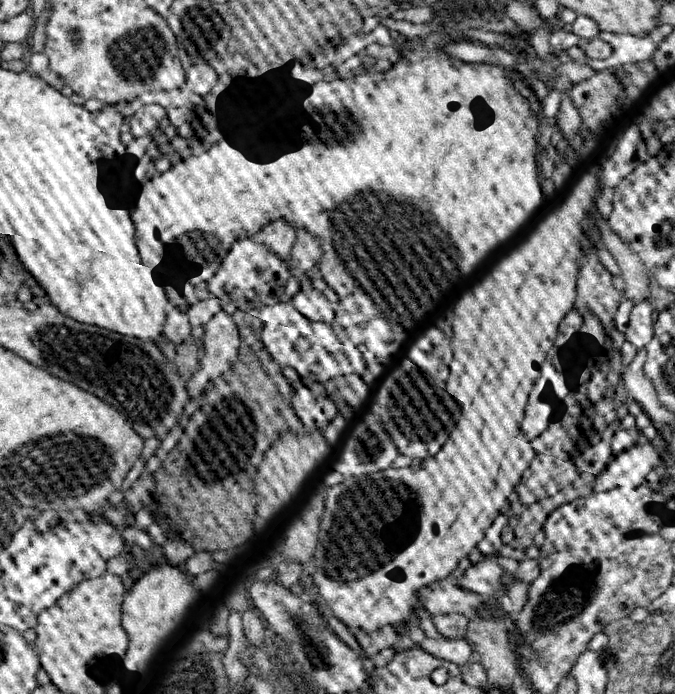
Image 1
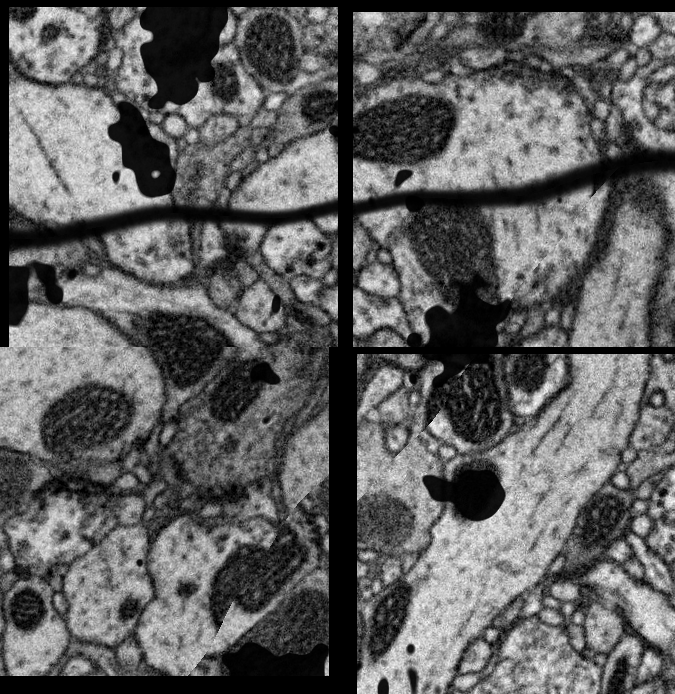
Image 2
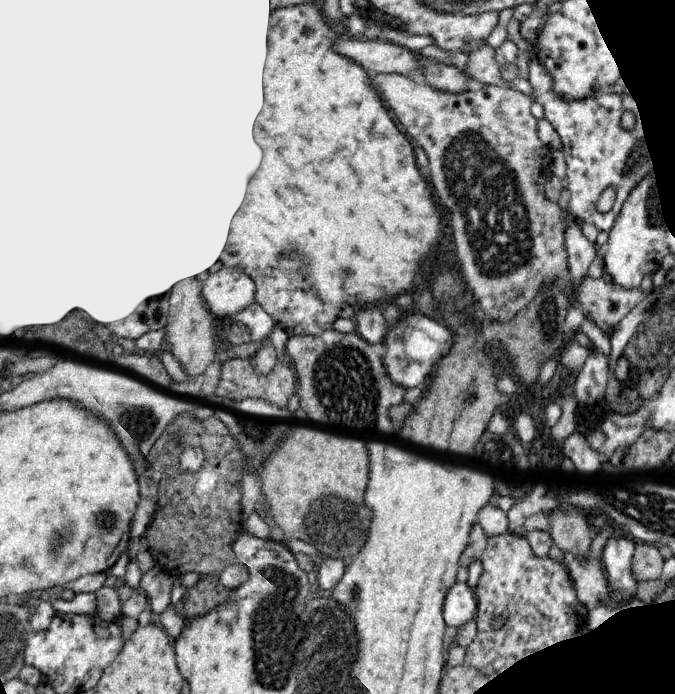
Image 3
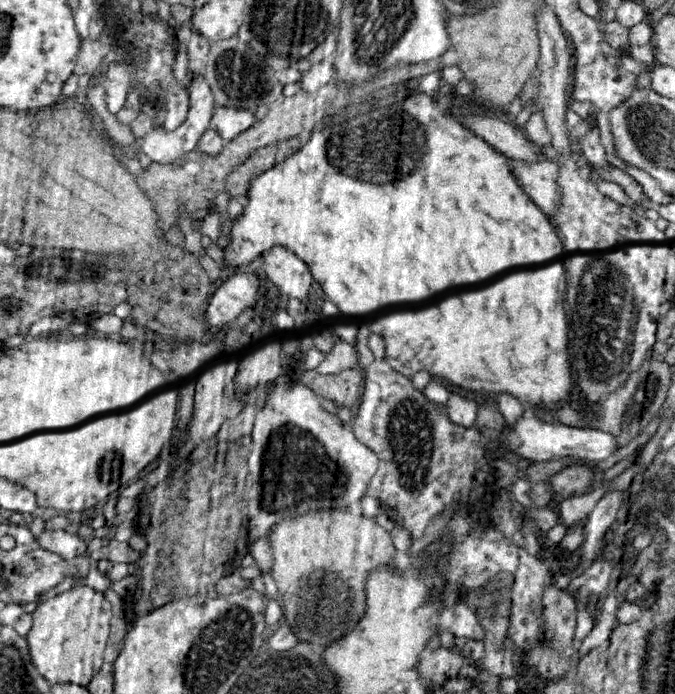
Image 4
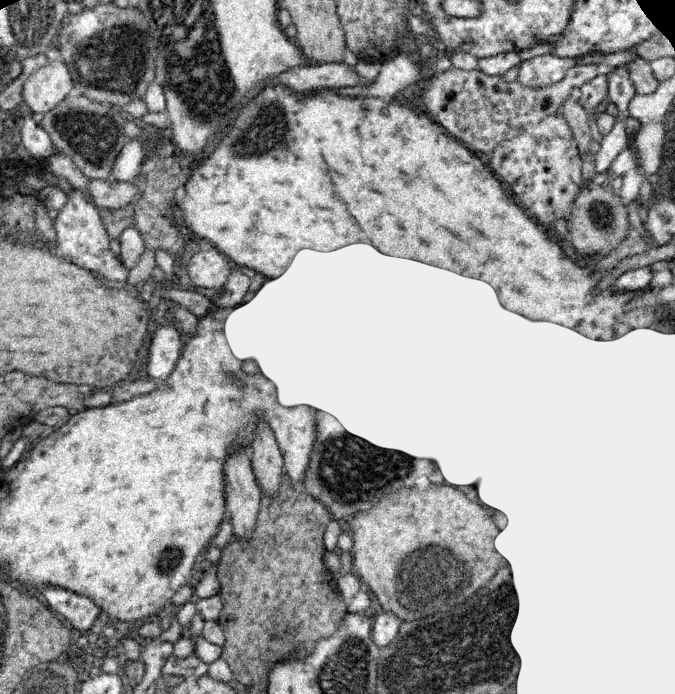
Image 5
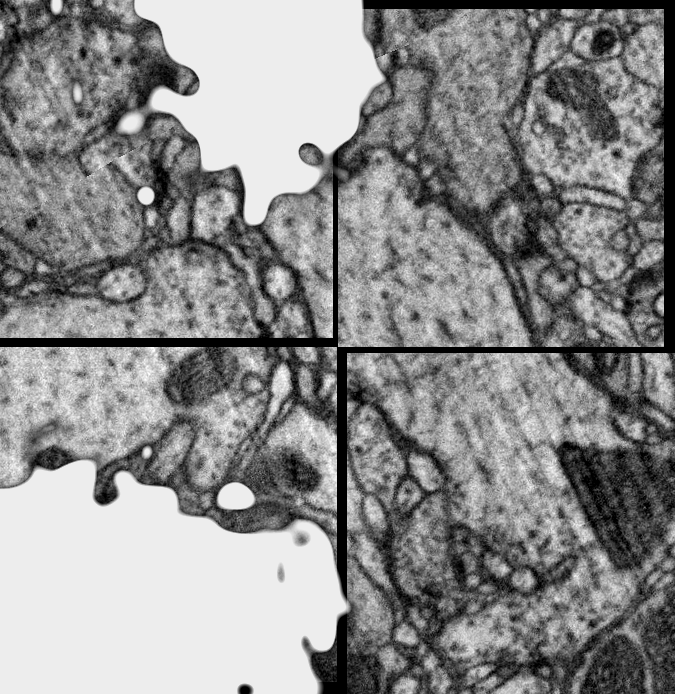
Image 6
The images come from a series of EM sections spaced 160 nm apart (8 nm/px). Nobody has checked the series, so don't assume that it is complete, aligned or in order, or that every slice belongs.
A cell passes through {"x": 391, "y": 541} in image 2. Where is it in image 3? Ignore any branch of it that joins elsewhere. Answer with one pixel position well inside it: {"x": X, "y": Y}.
{"x": 313, "y": 482}

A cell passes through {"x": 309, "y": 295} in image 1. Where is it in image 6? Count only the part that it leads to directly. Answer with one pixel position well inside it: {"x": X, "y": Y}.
{"x": 278, "y": 283}

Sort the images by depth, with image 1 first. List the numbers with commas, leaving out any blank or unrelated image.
1, 2, 3, 4, 5, 6

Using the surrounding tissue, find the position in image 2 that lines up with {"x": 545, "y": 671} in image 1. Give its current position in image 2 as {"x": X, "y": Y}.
{"x": 649, "y": 625}

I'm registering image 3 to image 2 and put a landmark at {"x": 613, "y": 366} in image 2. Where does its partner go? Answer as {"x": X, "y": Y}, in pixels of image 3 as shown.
{"x": 460, "y": 304}

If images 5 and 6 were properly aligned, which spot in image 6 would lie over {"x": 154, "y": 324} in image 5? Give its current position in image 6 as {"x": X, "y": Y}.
{"x": 145, "y": 243}

